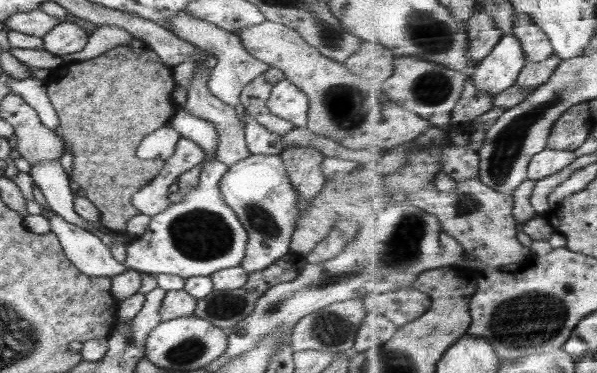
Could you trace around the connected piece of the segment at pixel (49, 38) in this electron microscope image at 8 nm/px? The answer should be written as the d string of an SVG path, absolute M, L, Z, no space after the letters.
M61 22L42 38L44 49L55 56L64 57L81 51L88 42L85 29L73 22Z

